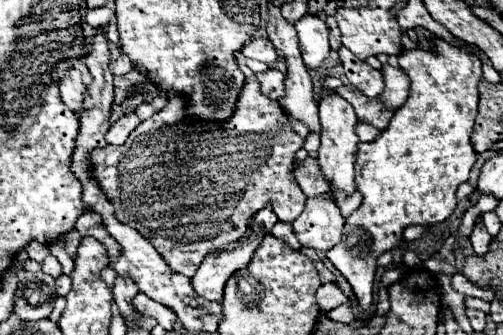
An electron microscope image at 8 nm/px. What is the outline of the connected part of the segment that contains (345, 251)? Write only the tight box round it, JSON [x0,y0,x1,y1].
[326,37,482,309]

